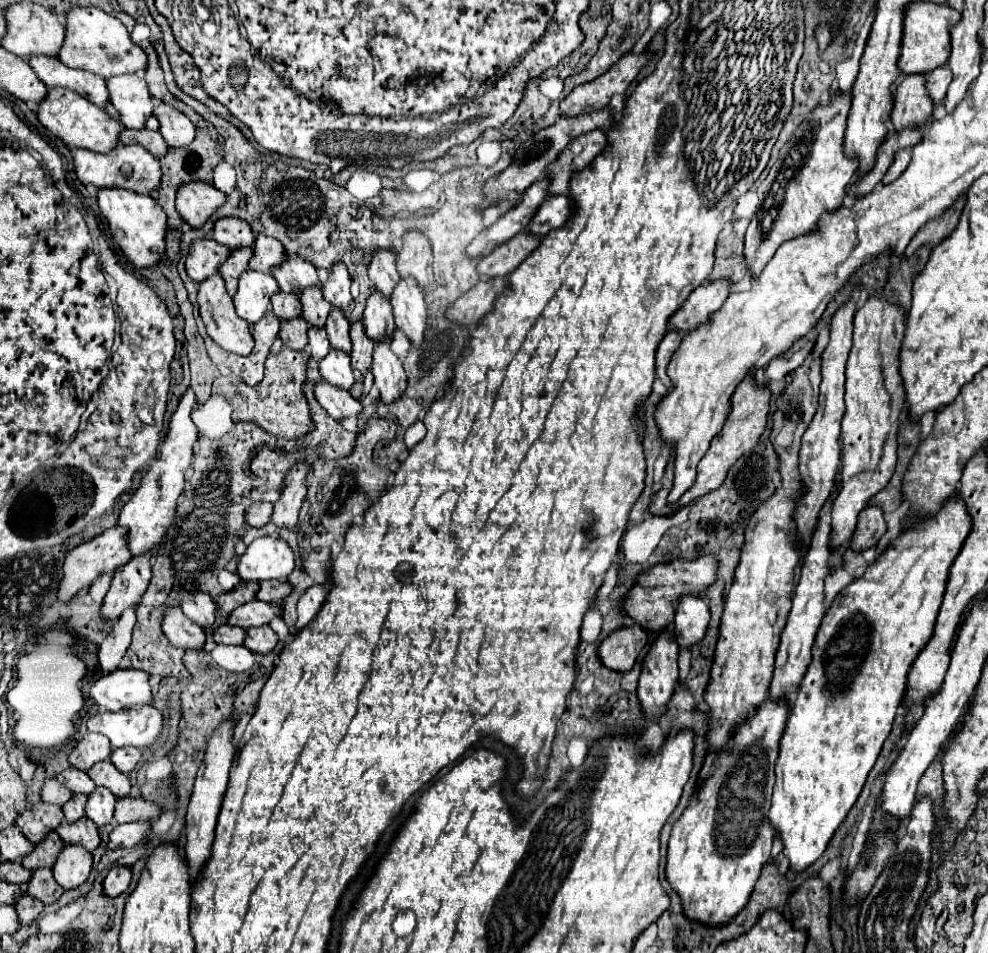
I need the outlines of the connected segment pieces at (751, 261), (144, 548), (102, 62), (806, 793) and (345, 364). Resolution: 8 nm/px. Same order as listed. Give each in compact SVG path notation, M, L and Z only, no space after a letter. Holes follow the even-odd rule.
M842 93L832 95L828 107L818 105L798 125L792 139L780 149L780 155L768 177L760 183L758 193L762 193L762 203L744 237L746 269L752 277L760 277L760 271L784 241L804 233L814 233L824 213L834 213L842 207L846 185L852 183L856 173L856 165L852 165L852 161L848 161L840 149L844 141L848 109L850 95ZM766 219L770 219L768 227Z
M188 389L180 399L178 409L170 417L168 433L166 433L164 441L158 445L158 457L150 463L150 469L144 475L138 491L132 495L132 499L120 511L118 525L128 529L126 531L126 545L132 553L132 557L138 557L144 553L154 553L156 549L164 547L168 529L176 521L176 501L182 495L184 485L186 485L184 471L192 465L192 457L194 457L192 447L198 441L198 429L190 417L192 409L196 405L198 405L196 397L194 397L192 389Z
M88 7L88 9L72 9L66 17L66 41L60 49L58 57L64 65L72 69L90 71L102 79L112 79L118 75L128 73L144 73L148 69L148 55L142 47L138 47L126 27L112 15L104 13L102 9Z
M954 495L948 499L948 503L944 505L944 509L940 509L938 515L934 517L928 517L928 519L922 519L916 529L912 531L904 531L896 541L892 541L892 545L878 557L878 561L874 565L870 565L866 569L866 573L862 577L858 577L856 581L852 581L848 587L844 587L834 603L830 605L830 609L826 611L824 619L822 619L822 625L818 629L818 635L816 635L816 641L814 641L814 649L812 649L812 663L808 665L808 671L800 683L800 693L796 697L796 703L794 703L794 709L792 709L792 715L788 717L788 723L786 723L786 731L782 735L782 741L780 741L780 755L778 755L778 761L776 761L776 785L774 785L774 795L772 795L772 807L770 807L770 823L772 827L776 829L776 833L780 835L782 843L784 843L784 855L790 859L790 871L796 873L796 875L802 875L816 859L822 857L822 853L826 851L830 839L834 837L834 833L838 831L838 827L842 825L842 821L846 819L846 815L850 813L850 809L854 807L856 799L860 797L860 791L868 779L868 773L870 769L874 767L878 755L880 755L880 749L882 749L882 743L884 739L888 737L890 729L892 729L892 721L896 717L896 709L904 697L904 689L906 689L906 675L908 675L908 669L916 657L916 653L920 653L924 649L924 645L928 643L928 639L932 637L932 631L934 631L934 623L936 623L936 615L938 615L938 609L940 609L940 603L942 603L942 595L944 595L944 589L946 589L946 579L948 579L948 569L952 565L952 561L956 559L966 535L970 533L970 527L972 527L972 521L968 517L968 511L964 509L964 503Z
M330 351L328 357L324 357L324 361L320 361L320 373L324 377L326 383L330 383L332 387L338 389L352 389L354 385L354 375L352 375L352 367L350 367L350 357L346 353L340 351Z

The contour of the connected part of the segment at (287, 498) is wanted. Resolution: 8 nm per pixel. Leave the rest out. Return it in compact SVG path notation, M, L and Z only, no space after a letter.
M302 463L298 467L294 467L288 477L286 477L286 487L280 495L280 501L274 503L274 513L272 513L272 521L278 527L284 529L294 529L298 525L298 515L300 515L300 507L302 501L306 497L306 487L304 487L304 477L310 471L310 465Z

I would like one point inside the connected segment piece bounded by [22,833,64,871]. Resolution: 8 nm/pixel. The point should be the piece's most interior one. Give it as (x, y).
(45, 855)

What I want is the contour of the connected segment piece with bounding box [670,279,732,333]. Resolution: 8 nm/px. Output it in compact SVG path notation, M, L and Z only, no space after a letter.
M716 279L710 281L708 285L700 285L700 289L692 291L692 297L688 297L684 309L680 309L676 317L672 317L670 325L684 333L696 329L698 325L708 323L712 315L718 309L722 309L720 305L724 305L724 301L728 299L730 285L732 285L730 279Z

